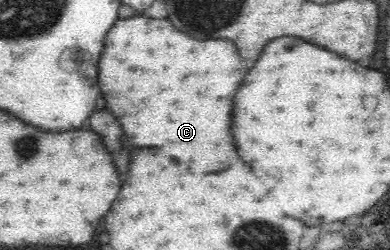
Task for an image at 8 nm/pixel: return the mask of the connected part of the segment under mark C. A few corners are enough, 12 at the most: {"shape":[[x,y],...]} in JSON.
{"shape":[[118,20],[100,88],[132,146],[230,164],[230,40]]}

